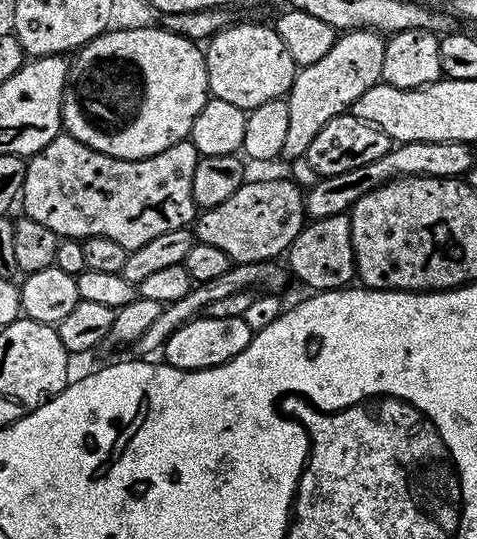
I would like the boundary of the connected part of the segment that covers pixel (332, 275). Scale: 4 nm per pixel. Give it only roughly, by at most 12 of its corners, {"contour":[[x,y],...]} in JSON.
{"contour":[[348,213],[309,220],[286,269],[312,291],[351,286]]}

